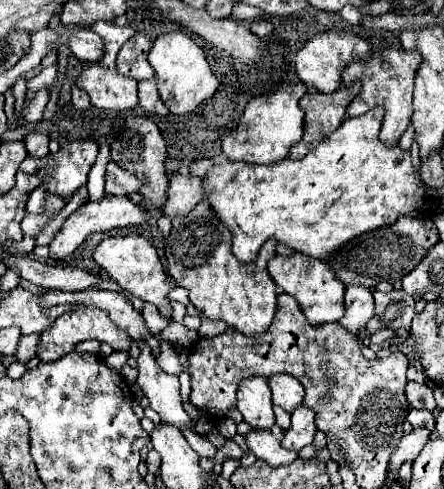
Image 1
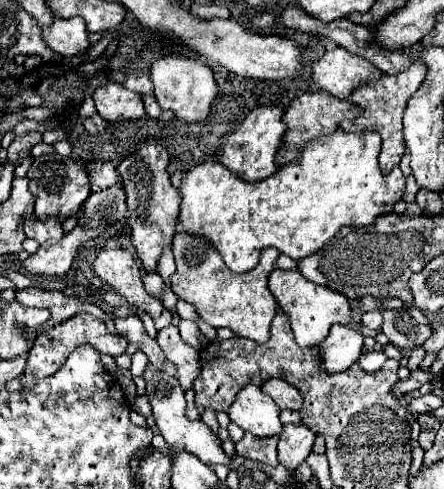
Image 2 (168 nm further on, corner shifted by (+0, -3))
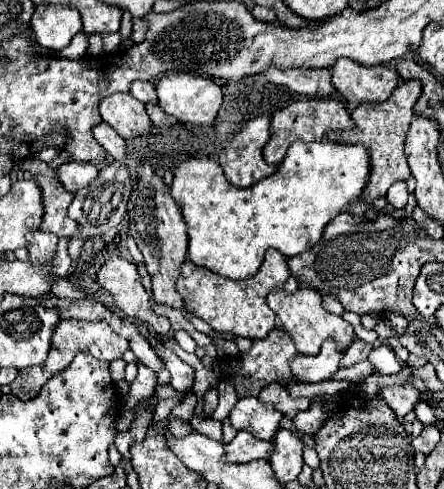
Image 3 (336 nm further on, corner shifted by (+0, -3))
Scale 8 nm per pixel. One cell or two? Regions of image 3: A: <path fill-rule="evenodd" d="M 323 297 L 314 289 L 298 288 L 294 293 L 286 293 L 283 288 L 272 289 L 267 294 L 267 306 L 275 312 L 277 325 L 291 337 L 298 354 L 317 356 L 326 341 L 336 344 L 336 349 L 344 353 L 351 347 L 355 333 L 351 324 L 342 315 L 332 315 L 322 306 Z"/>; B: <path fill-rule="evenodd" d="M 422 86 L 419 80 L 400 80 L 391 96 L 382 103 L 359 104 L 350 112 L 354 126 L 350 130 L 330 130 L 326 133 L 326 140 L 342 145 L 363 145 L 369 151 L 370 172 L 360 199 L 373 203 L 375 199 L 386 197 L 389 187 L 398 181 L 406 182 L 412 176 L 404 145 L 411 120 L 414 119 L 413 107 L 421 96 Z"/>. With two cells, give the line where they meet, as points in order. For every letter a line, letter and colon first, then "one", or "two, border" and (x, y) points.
A: one
B: one

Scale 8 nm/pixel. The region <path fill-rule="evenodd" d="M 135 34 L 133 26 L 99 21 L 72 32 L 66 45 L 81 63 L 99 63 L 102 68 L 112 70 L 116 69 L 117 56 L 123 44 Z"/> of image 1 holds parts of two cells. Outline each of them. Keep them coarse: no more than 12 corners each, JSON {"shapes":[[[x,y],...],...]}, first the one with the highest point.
{"shapes":[[[94,22],[88,28],[104,42],[99,66],[116,69],[123,44],[136,34],[128,25]],[[88,27],[72,32],[66,45],[83,64],[100,63],[103,40]]]}

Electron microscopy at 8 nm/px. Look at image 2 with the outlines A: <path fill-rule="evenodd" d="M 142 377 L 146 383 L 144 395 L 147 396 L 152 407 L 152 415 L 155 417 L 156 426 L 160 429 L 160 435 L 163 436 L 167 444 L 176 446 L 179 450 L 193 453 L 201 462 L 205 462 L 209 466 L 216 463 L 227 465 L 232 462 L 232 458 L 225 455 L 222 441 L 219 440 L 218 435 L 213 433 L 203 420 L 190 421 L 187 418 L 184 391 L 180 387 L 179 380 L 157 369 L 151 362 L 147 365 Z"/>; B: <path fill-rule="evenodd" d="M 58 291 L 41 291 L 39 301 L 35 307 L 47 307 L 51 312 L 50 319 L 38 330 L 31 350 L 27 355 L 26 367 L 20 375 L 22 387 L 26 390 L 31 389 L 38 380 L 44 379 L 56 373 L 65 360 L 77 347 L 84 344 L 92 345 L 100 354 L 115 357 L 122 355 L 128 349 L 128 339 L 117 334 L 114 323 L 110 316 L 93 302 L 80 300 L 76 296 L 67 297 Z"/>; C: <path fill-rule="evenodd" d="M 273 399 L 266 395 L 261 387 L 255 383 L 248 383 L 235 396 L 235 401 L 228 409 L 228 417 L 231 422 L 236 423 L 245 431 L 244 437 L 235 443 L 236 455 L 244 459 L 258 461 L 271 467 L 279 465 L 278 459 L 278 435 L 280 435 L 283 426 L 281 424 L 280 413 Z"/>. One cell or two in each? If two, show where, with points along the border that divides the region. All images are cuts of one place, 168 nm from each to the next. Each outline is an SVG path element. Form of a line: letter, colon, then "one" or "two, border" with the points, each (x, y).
A: one
B: two, border (38, 334), (79, 312), (93, 314), (111, 332), (116, 334)
C: two, border (246, 432), (256, 436), (270, 436), (272, 434), (277, 436)

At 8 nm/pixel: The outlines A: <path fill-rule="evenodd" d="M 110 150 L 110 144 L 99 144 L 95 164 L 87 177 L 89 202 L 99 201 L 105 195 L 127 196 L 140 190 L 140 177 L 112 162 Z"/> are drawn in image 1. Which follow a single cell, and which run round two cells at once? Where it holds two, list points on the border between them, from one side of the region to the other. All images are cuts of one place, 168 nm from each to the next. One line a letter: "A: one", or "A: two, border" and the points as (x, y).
A: two, border (110, 160), (106, 164), (106, 172), (104, 174), (103, 191), (106, 194)

